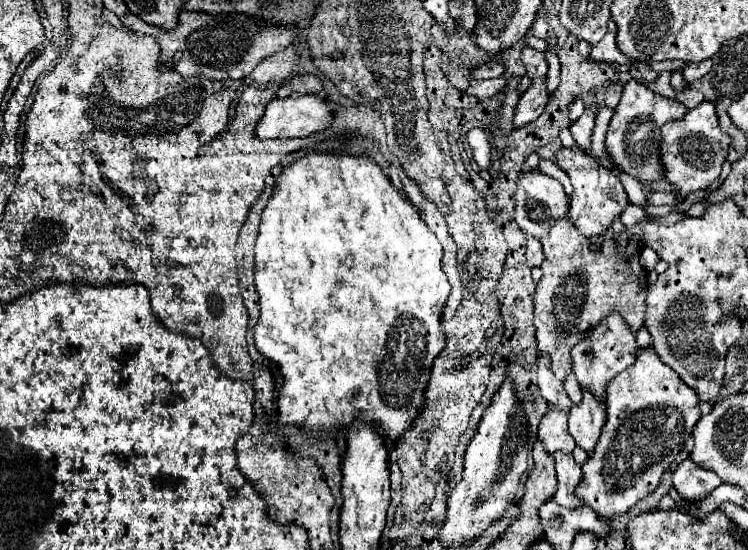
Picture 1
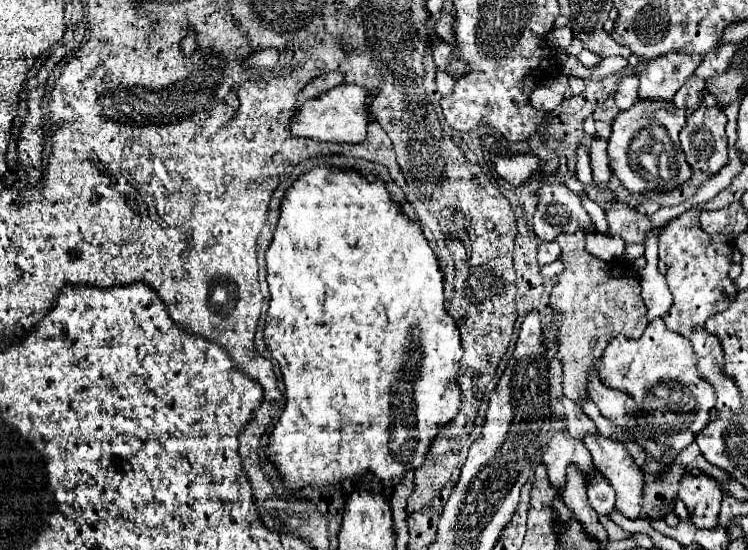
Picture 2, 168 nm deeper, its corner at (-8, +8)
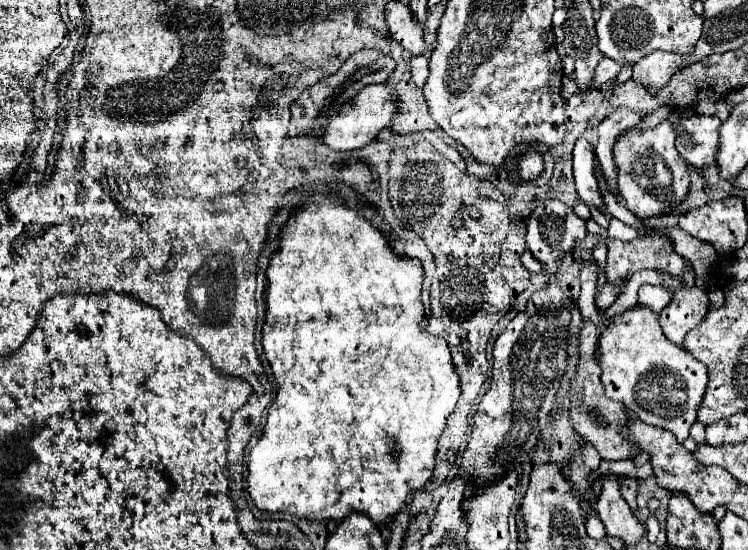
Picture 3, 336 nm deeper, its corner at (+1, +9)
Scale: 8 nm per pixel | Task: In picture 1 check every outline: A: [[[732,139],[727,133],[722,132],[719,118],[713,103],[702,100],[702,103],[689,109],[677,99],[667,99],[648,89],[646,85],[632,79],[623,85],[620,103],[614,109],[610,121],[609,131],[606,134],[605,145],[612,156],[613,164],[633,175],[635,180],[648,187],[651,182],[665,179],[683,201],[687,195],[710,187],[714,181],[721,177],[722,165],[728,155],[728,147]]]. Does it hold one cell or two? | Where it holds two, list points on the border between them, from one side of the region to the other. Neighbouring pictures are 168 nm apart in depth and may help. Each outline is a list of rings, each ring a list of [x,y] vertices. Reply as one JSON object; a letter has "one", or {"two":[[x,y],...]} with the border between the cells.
{"A":{"two":[[688,110],[681,117],[668,120],[658,131],[659,163],[663,178]]}}

